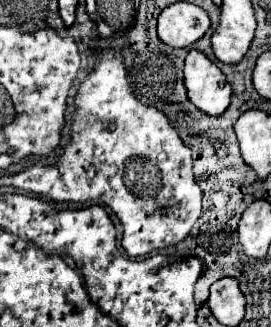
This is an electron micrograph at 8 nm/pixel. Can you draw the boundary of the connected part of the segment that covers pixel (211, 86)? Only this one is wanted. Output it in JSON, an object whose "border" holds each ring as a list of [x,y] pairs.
{"border":[[[190,50],[184,62],[184,84],[188,100],[204,114],[220,116],[232,96],[232,88],[220,68],[202,52]]]}

